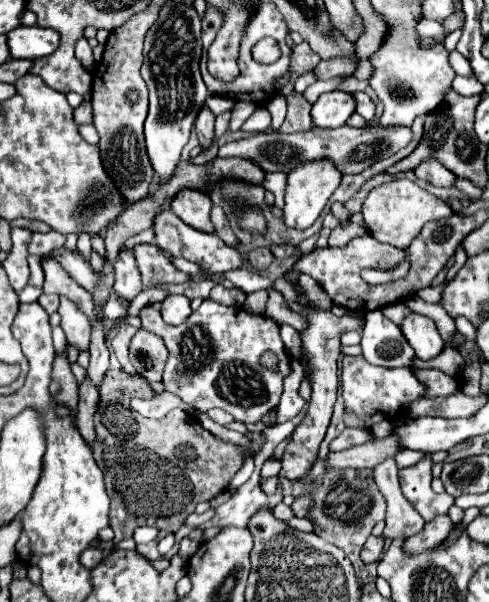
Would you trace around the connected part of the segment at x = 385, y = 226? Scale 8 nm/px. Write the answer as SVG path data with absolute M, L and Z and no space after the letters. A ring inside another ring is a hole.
M392 180L392 182L384 182L384 184L376 186L372 192L368 192L368 196L362 204L362 216L364 216L368 232L378 242L386 242L400 250L406 250L426 222L452 216L452 210L444 200L436 198L428 190L420 188L418 184L414 184L410 180Z

